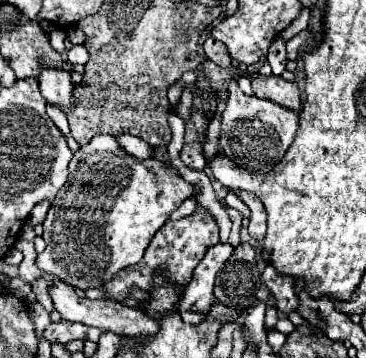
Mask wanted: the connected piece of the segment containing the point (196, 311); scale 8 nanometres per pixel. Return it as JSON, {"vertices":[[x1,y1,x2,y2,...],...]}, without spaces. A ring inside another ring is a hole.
{"vertices":[[215,244,207,250,203,260,193,270,193,280,187,284,183,296,175,306,185,324,201,324,211,312,211,308,219,302,213,296,215,274,231,254,233,248,229,244]]}

